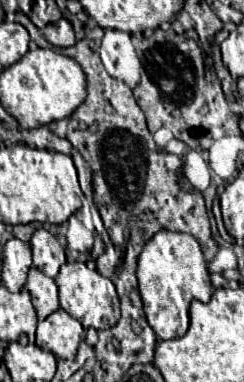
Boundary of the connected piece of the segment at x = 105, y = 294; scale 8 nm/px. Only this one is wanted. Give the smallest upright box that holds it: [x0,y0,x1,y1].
[56,262,120,330]

